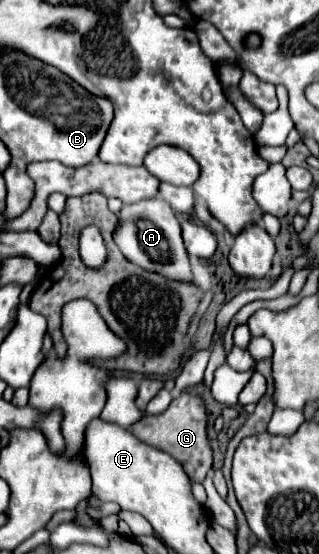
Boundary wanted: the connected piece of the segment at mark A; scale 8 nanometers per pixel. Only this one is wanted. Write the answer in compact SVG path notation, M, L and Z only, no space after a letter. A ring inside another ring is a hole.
M153 198L153 200L141 200L131 206L123 206L119 214L119 226L113 232L113 240L123 252L123 256L129 258L129 262L145 270L155 270L159 276L165 276L167 280L177 280L187 284L193 282L189 254L185 252L179 220L175 212L169 208L169 204L165 204L165 200Z

